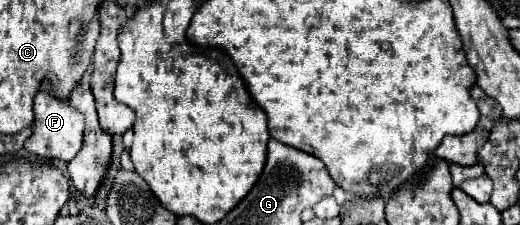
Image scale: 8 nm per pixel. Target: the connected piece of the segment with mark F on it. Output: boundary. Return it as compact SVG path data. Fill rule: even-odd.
M44 83L46 87L42 87L40 93L34 97L34 125L32 135L24 143L24 149L40 159L62 159L68 163L76 157L76 153L82 147L84 117L68 101L56 101L56 97L50 95L50 83Z

